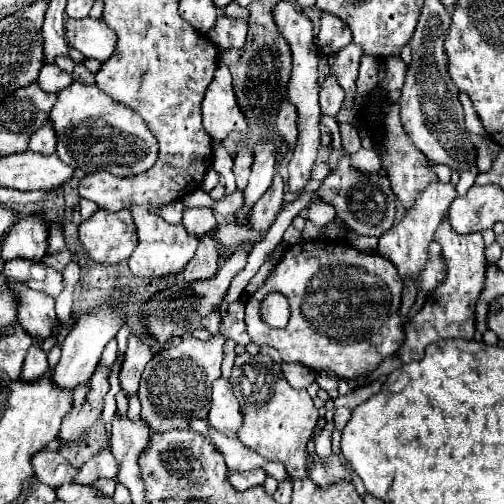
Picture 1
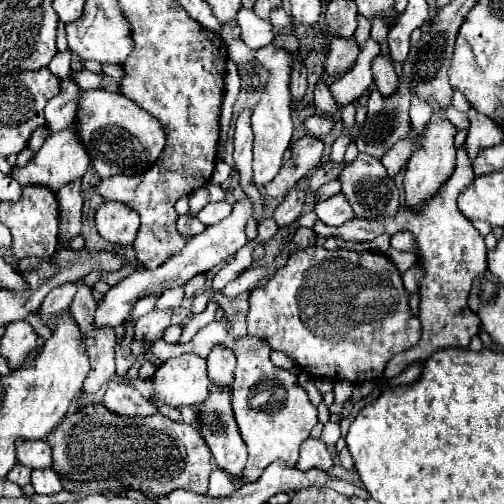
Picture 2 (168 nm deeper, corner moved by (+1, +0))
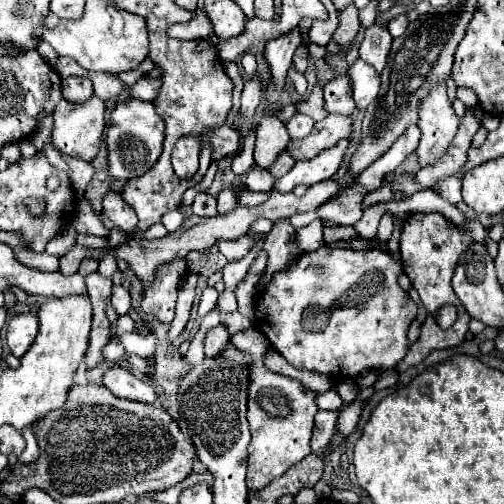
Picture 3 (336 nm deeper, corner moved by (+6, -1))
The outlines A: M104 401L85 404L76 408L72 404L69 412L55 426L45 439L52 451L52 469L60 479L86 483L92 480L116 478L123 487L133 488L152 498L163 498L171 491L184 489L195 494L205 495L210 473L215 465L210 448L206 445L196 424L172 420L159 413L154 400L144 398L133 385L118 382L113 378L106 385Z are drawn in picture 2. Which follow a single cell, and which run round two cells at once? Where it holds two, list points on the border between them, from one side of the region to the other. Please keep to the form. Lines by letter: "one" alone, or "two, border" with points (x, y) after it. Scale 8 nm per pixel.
A: two, border (102, 403), (116, 413), (126, 416), (158, 413)

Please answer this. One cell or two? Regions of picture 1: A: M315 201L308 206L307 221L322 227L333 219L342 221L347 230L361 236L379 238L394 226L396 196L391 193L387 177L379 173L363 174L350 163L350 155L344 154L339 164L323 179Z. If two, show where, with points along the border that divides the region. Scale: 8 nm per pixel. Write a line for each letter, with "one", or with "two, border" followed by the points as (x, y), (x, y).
A: two, border (316, 199), (328, 203), (334, 210), (336, 218)

